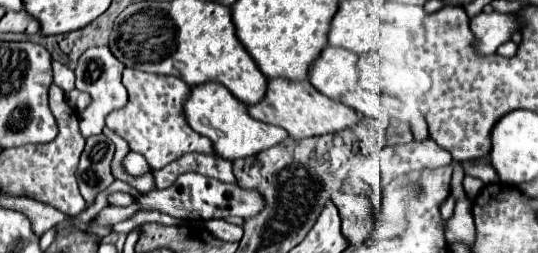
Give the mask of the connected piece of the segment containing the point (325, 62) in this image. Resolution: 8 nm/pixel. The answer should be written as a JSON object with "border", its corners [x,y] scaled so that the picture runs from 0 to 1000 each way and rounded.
{"border":[[[610,178],[576,257],[572,328],[584,336],[599,375],[628,391],[647,352],[662,344],[665,289],[658,249],[662,249],[658,209]]]}

